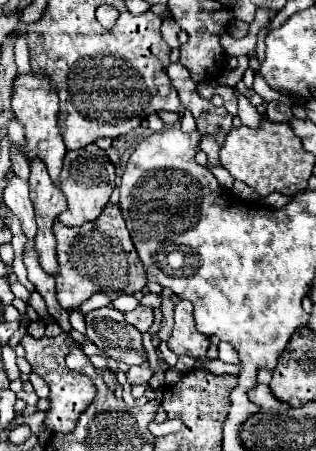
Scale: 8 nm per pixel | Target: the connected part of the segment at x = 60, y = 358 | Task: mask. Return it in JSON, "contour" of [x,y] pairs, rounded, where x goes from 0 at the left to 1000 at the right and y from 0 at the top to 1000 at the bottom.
{"contour":[[[82,741],[70,749],[70,767],[82,776],[82,798],[101,812],[101,825],[114,825],[120,834],[133,834],[146,843],[146,851],[158,856],[158,909],[146,914],[146,945],[165,958],[228,958],[247,922],[291,896],[297,878],[304,878],[304,856],[291,851],[291,843],[253,825],[234,825],[222,816],[209,816],[209,785],[222,780],[222,763],[209,745],[177,745],[177,749],[101,749],[95,741]]]}

